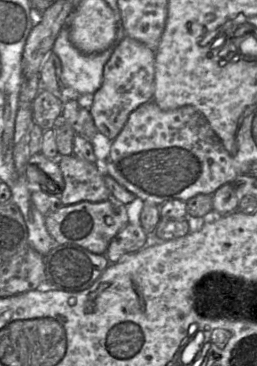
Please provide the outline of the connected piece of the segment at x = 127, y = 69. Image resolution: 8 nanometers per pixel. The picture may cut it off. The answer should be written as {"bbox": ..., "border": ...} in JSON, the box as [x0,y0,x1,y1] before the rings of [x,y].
{"bbox":[90,36,155,141],"border":[[[125,36],[115,47],[103,69],[103,81],[92,96],[90,113],[97,130],[111,141],[125,125],[130,113],[153,99],[155,89],[155,51]]]}

